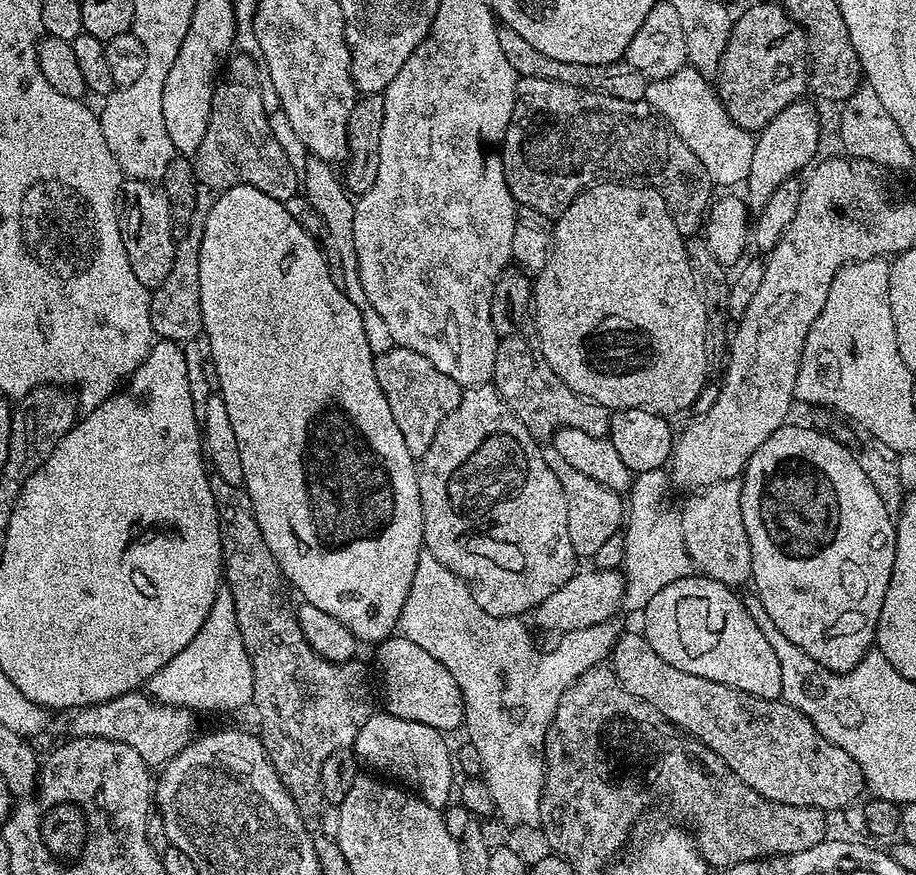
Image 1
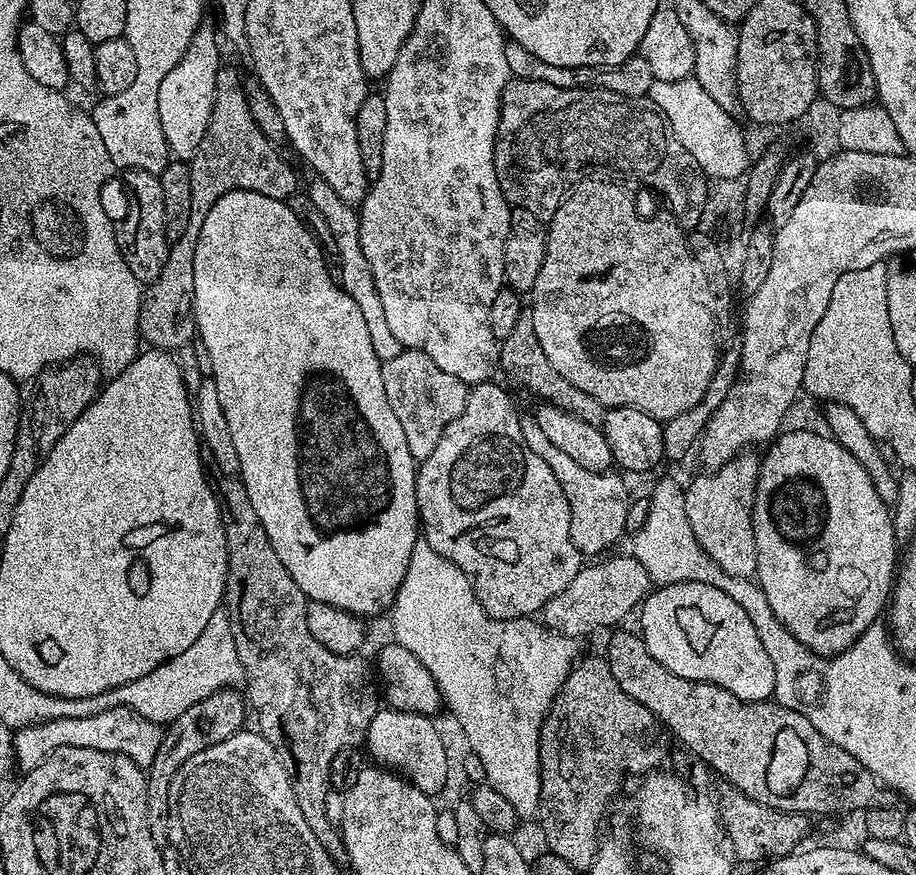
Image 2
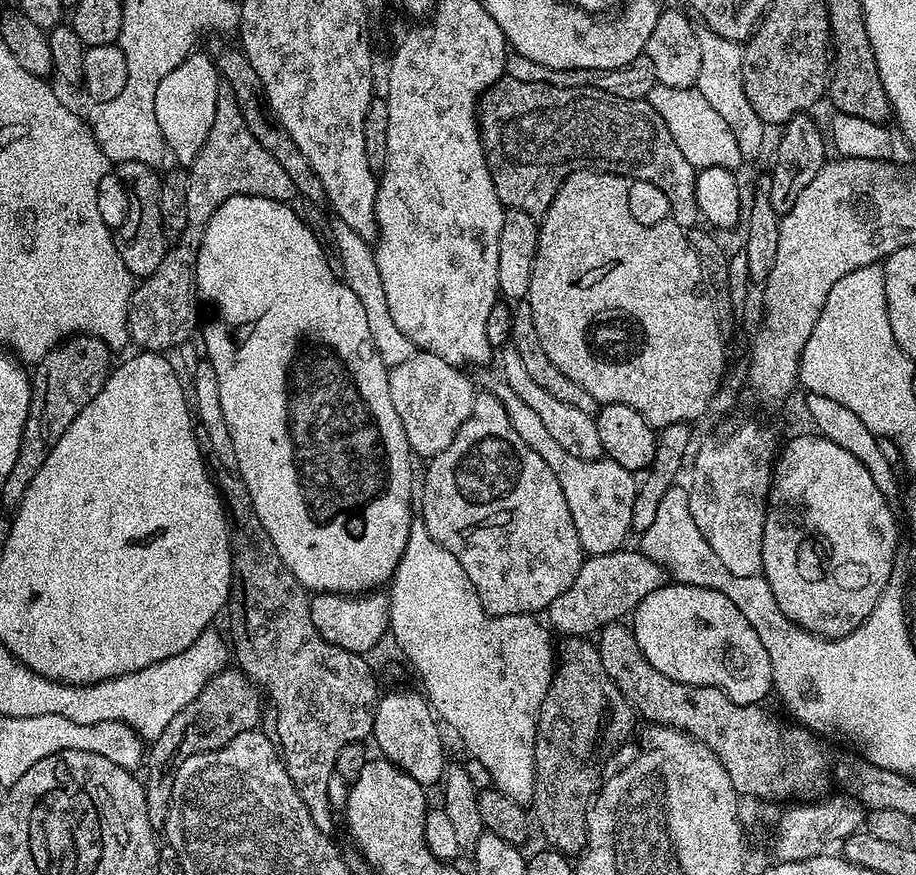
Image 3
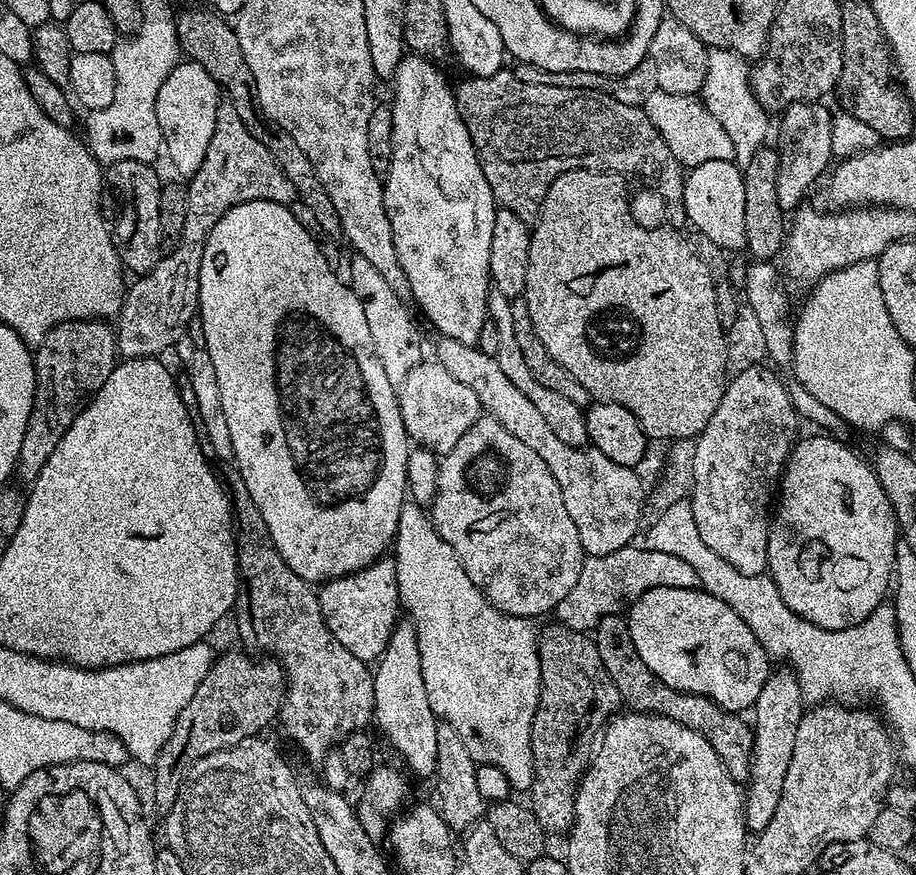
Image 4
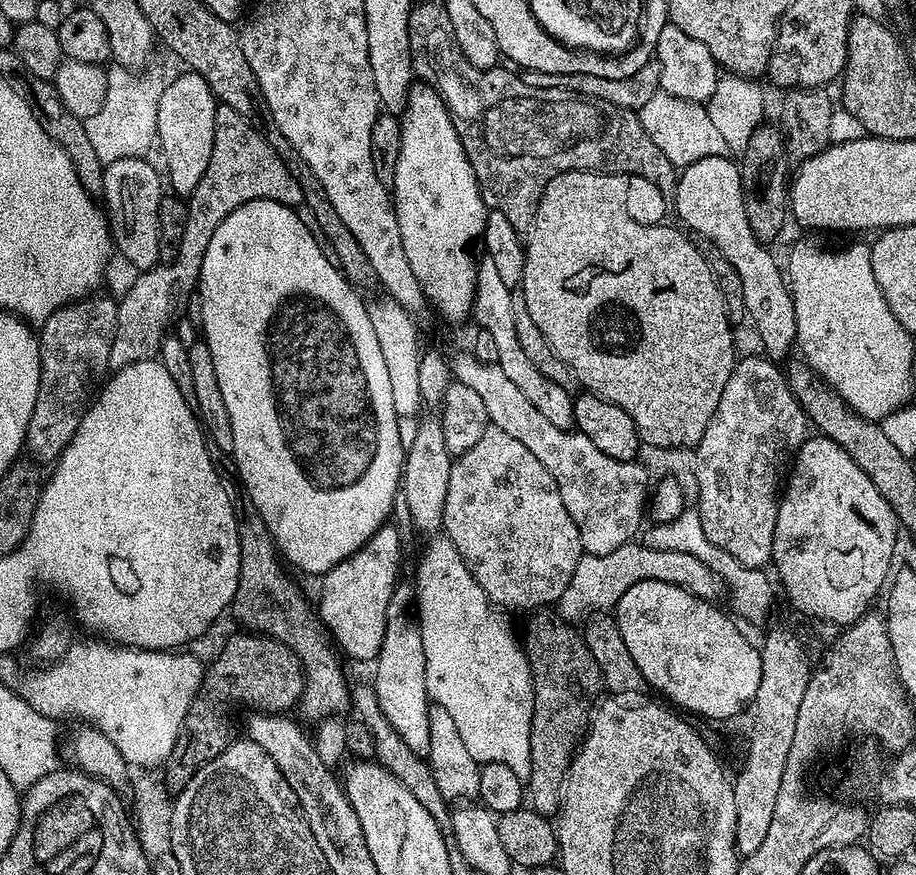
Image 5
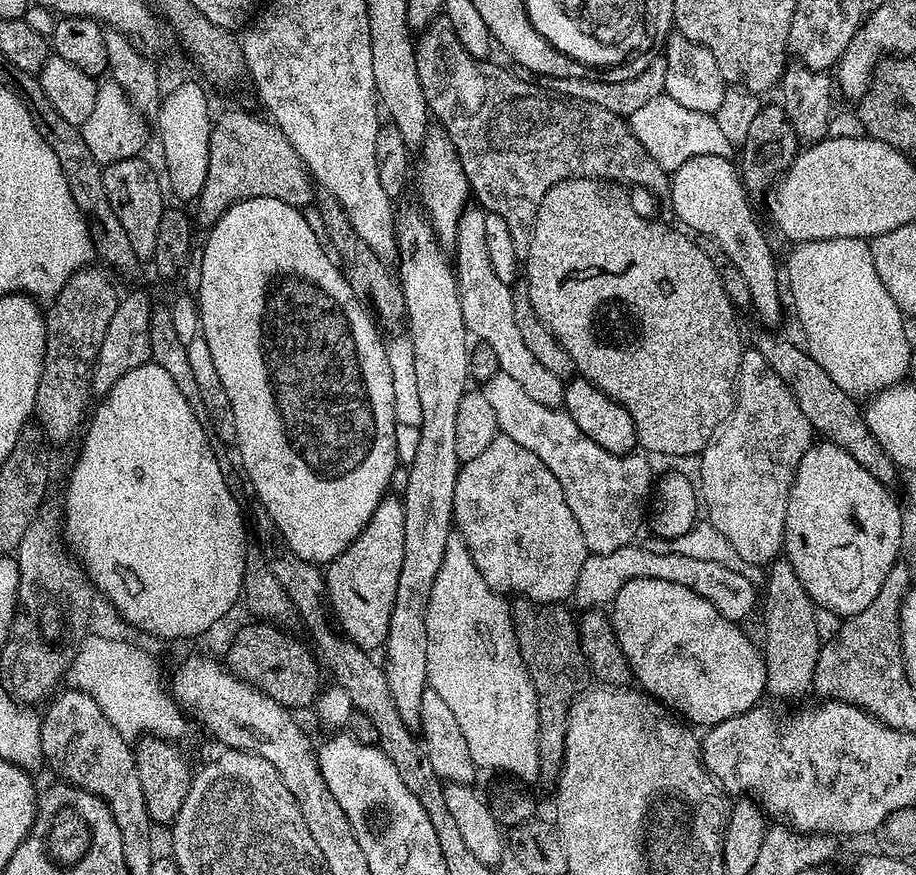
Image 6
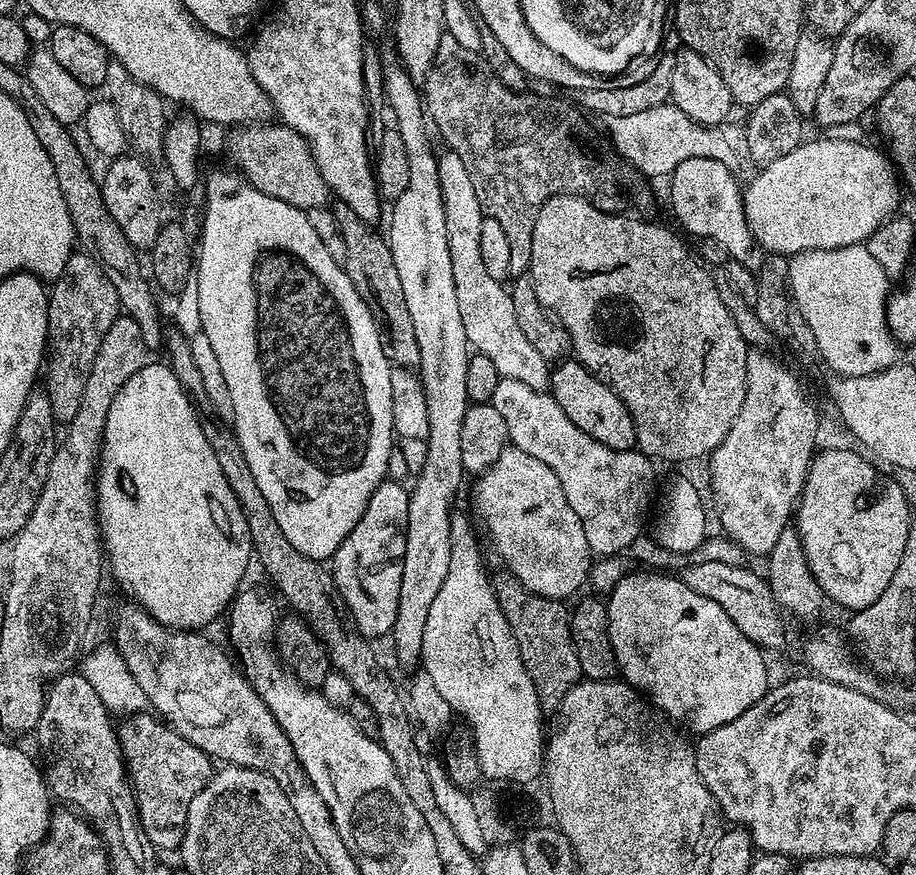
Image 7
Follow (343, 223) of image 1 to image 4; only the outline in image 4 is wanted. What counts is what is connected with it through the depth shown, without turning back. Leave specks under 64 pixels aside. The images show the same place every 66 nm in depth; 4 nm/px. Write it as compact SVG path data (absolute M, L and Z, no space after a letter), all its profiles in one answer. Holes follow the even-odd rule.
M353 255L351 259L348 264L348 276L346 272L347 283L358 298L358 302L362 302L362 310L366 314L366 326L370 326L370 338L374 342L374 350L378 350L378 362L382 362L382 370L386 370L386 378L390 378L390 382L398 386L406 382L406 374L410 374L410 370L414 370L414 366L418 366L425 359L424 344L420 341L420 328L412 321L412 316L408 313L409 305L406 300L404 305L404 300L400 297L401 293L392 288L390 282L382 278L382 274L378 274L373 263L366 262L366 258L357 255Z

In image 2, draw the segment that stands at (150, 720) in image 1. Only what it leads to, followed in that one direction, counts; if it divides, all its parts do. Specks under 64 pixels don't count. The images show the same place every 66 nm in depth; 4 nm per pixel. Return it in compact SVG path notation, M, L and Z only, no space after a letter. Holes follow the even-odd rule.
M111 708L102 710L90 718L54 718L50 722L35 724L29 728L21 728L15 733L17 765L27 770L42 762L56 748L62 746L86 746L90 750L106 750L121 752L140 768L147 770L150 762L154 762L154 754L164 741L165 729L161 725L142 718L133 708Z

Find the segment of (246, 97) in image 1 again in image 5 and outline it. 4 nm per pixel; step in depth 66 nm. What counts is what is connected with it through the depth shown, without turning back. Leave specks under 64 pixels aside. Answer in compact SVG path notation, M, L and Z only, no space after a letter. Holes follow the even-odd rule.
M217 103L214 114L214 151L210 153L210 162L206 166L206 174L202 174L202 182L194 186L191 196L187 197L188 213L186 214L186 231L182 234L182 242L178 246L178 258L161 262L154 268L141 271L140 276L124 292L124 297L119 297L116 306L116 329L110 346L109 369L115 370L126 366L130 362L151 360L160 351L160 343L169 335L176 315L184 308L188 299L193 299L200 283L200 267L206 246L218 230L218 226L238 206L249 204L255 200L269 200L285 204L287 208L295 209L303 205L302 186L294 174L286 166L286 162L270 146L270 142L257 128L252 127L243 120L230 106Z

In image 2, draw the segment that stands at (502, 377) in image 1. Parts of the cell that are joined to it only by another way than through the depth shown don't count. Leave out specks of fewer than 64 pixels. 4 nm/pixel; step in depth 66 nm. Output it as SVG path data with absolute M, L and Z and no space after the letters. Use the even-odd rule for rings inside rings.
M521 311L518 323L514 325L514 330L510 333L510 338L506 338L500 344L500 364L503 371L505 368L526 391L533 392L537 396L535 398L537 401L566 410L570 414L582 418L582 422L603 425L606 411L604 405L599 404L594 398L590 398L590 394L586 394L586 390L578 390L578 386L566 382L566 378L562 378L562 374L558 374L558 370L554 370L554 366L550 366L550 358L546 358L546 354L542 354L538 334L534 334L534 318L531 311Z

